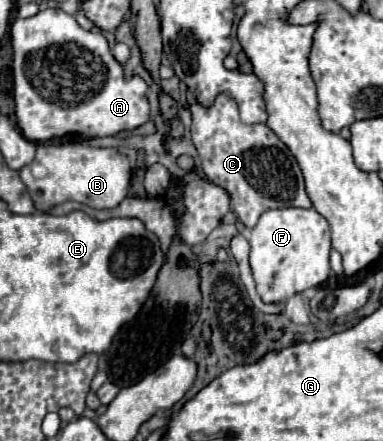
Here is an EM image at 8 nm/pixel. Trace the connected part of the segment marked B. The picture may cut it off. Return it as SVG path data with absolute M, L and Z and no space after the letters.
M86 142L68 144L38 144L36 158L20 170L20 178L40 212L48 212L52 206L74 200L94 210L116 208L128 194L132 166L126 154L116 148L96 148Z

